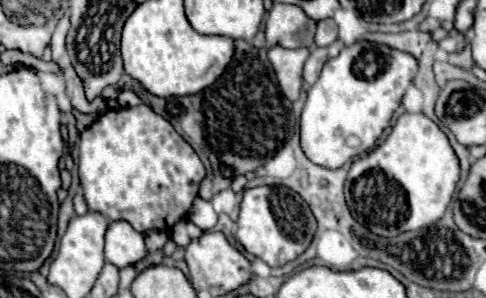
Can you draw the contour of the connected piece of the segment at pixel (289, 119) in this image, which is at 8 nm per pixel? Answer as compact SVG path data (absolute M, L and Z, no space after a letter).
M248 41L236 43L234 57L232 57L230 65L226 67L226 71L220 75L220 79L214 85L206 87L204 91L184 97L184 107L168 109L168 99L160 99L160 97L148 93L136 79L132 79L128 75L124 75L118 85L120 85L120 89L132 89L142 99L142 103L150 105L156 113L160 113L164 119L168 119L174 125L174 129L192 145L192 149L198 153L198 157L202 159L204 167L206 167L208 177L202 183L202 195L200 195L206 201L210 201L216 193L220 193L216 189L228 189L228 185L236 177L236 173L246 175L248 171L264 165L274 155L274 151L286 141L286 137L294 131L292 103L282 95L282 91L278 87L276 75L272 73L272 65L266 55L266 49L256 49Z

